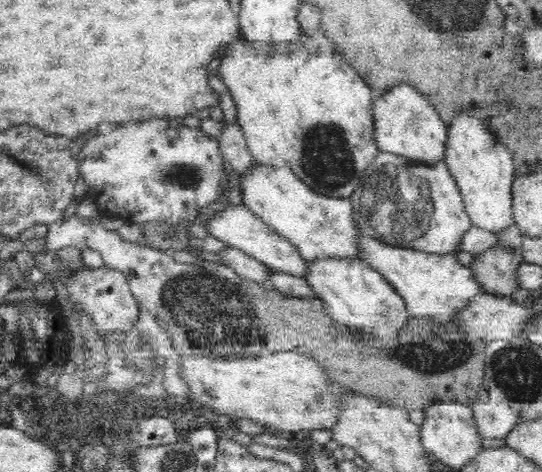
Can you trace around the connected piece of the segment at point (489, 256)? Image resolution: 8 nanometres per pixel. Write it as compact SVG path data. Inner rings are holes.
M512 225L506 231L496 234L500 236L500 245L474 255L469 266L486 288L486 293L514 295L520 289L516 273L525 262L522 256L524 235L518 225Z

